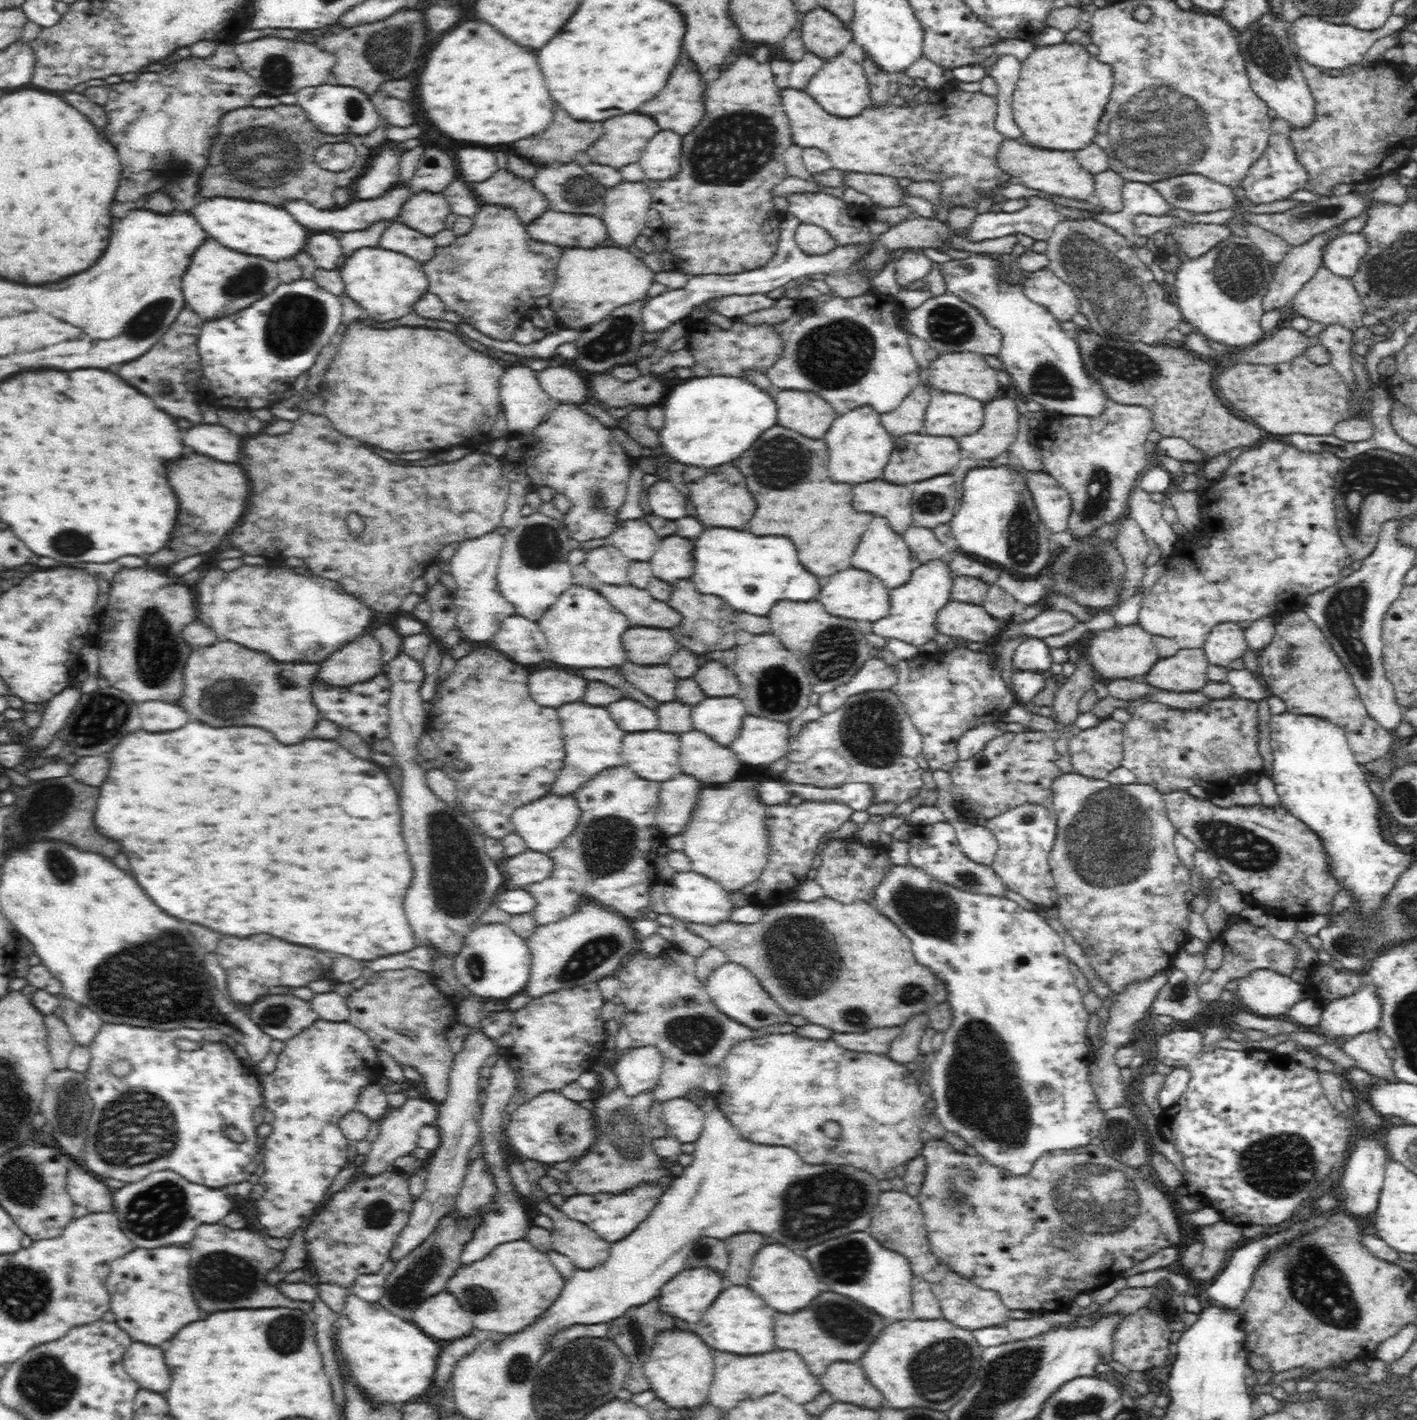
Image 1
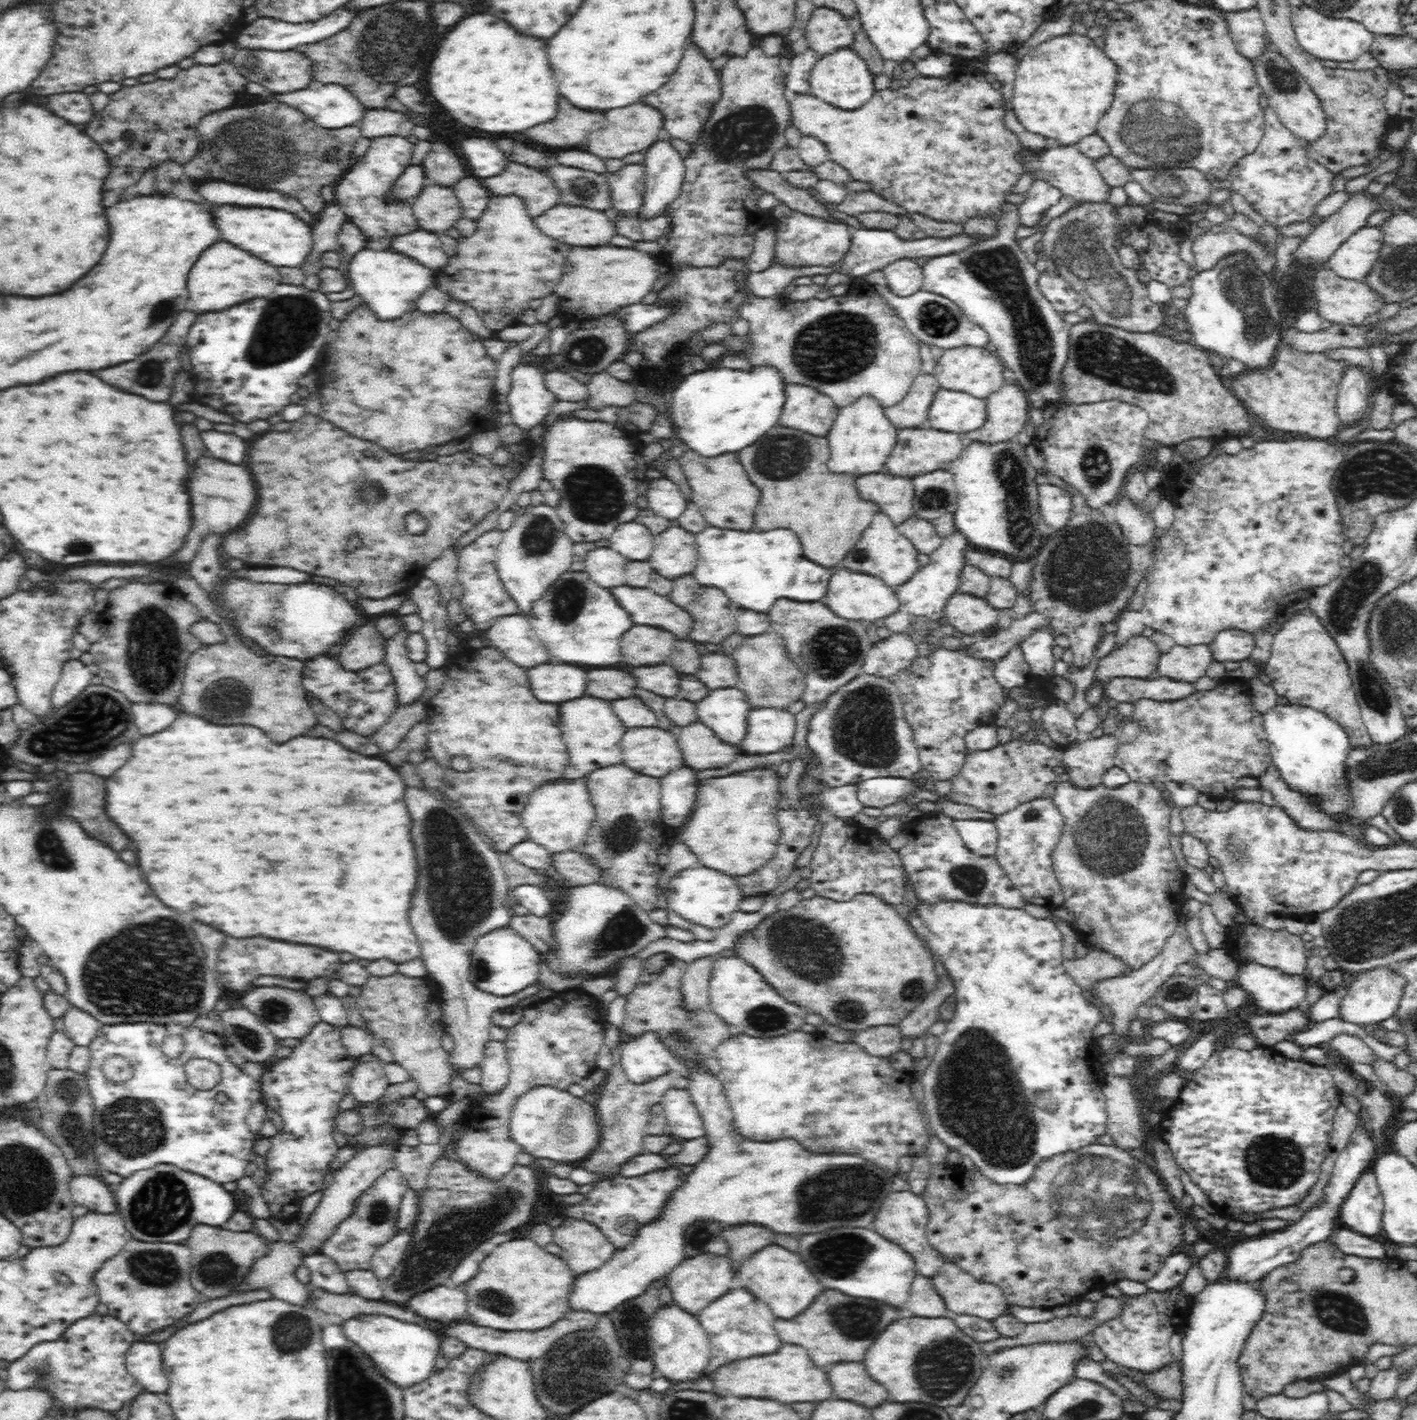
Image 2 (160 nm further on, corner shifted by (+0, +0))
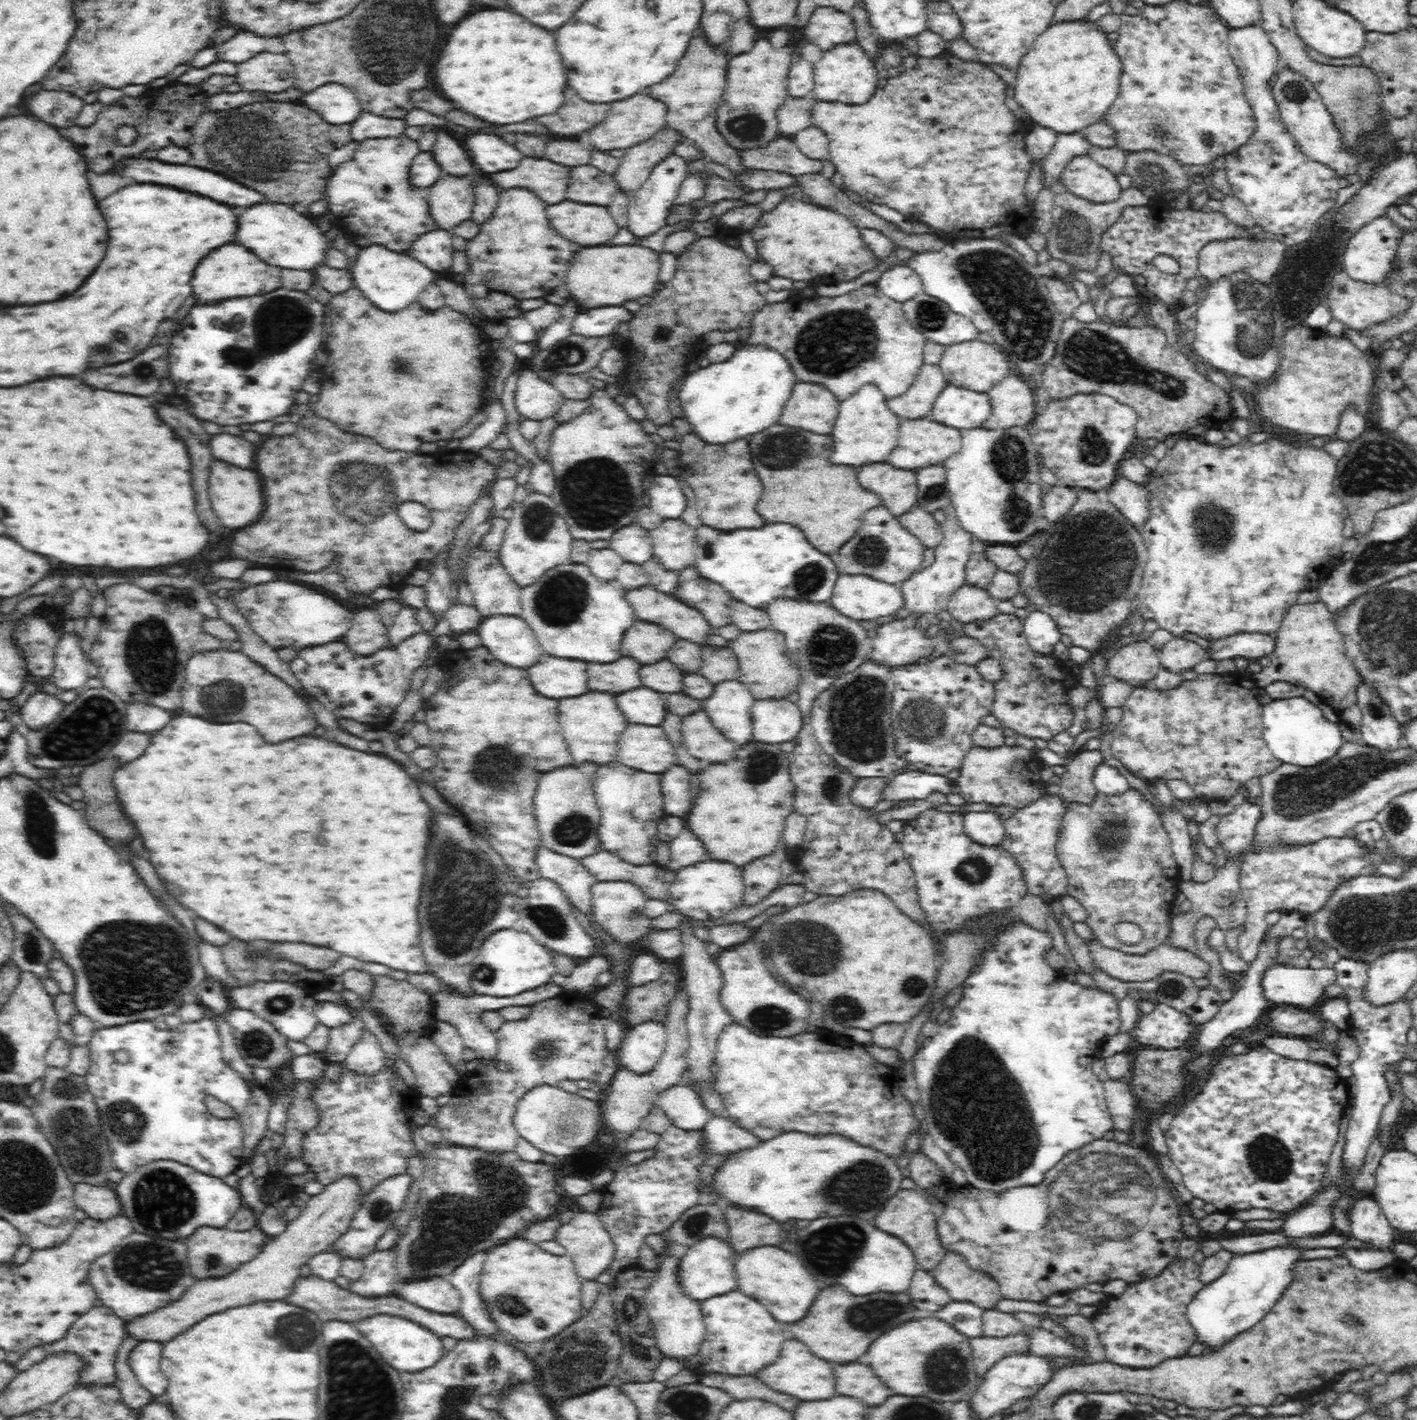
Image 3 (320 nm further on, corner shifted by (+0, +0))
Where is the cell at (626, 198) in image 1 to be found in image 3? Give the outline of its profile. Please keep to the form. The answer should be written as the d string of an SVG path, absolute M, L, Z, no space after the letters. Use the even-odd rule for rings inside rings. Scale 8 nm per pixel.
M665 128L649 141L633 146L632 149L626 149L618 169L612 174L617 187L624 194L632 194L640 190L650 176L652 168L665 156L673 154L673 147L682 140L684 139L674 131Z

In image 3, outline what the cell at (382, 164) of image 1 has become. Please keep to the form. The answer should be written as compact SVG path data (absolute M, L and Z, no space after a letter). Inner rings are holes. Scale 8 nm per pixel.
M379 137L359 141L357 151L352 160L337 166L334 175L330 177L324 195L328 201L328 211L333 215L336 226L346 230L348 238L361 248L370 245L380 245L388 250L407 250L408 246L418 236L436 229L434 221L427 216L425 190L408 185L410 166L420 154L417 141L402 137Z

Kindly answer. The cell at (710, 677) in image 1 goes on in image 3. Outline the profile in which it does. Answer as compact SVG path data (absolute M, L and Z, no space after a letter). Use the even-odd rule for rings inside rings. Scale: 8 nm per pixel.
M706 644L702 645L701 650L703 657L698 674L712 685L737 680L739 663L732 650Z

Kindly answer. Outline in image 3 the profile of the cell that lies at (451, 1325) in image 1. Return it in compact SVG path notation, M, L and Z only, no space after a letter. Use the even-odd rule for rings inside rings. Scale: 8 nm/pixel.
M445 1277L430 1278L429 1281L396 1285L391 1294L404 1298L406 1302L428 1308L431 1313L458 1315L461 1312L462 1295Z

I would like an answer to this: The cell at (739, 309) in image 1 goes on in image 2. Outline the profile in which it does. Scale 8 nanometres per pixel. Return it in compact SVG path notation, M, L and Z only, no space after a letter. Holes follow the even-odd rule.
M856 285L845 295L837 297L829 297L826 299L818 299L810 297L806 301L791 301L784 297L768 297L762 298L760 296L745 295L740 302L734 306L735 316L745 318L749 322L749 337L753 339L753 346L756 346L756 353L750 356L749 361L754 367L766 368L770 367L778 371L778 376L782 379L782 383L785 385L802 385L812 386L816 388L818 392L826 394L827 397L832 398L832 401L838 408L844 408L844 406L850 406L862 397L872 397L878 401L878 404L882 408L890 408L896 406L902 399L909 393L909 388L914 383L914 379L922 374L920 372L921 363L918 354L918 344L920 343L916 337L914 337L905 327L900 316L896 315L896 312L889 305L884 297L878 295L871 287L866 285Z

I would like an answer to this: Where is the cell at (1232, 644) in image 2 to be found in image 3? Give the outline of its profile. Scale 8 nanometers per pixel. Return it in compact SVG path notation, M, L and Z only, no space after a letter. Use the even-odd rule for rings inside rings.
M1236 633L1210 644L1209 657L1214 661L1235 658L1260 659L1274 651L1275 638L1262 633Z

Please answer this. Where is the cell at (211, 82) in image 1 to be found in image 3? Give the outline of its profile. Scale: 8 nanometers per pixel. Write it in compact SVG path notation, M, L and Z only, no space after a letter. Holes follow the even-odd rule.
M212 74L198 84L170 82L158 89L147 89L140 96L124 96L117 102L104 105L102 112L97 116L96 122L88 128L72 126L66 128L66 134L78 142L86 150L86 158L90 158L90 170L94 174L119 174L130 166L132 161L144 161L144 152L154 150L158 152L171 146L187 149L193 141L192 126L198 116L212 111L211 100L218 94L223 94L226 86L237 82L236 75ZM123 125L131 125L138 132L137 139L132 145L124 146L117 143L117 129Z

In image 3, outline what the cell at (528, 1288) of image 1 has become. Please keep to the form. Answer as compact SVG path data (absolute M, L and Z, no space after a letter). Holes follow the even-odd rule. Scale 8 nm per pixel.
M514 1238L490 1250L478 1280L478 1294L498 1332L538 1344L586 1315L580 1302L582 1281L569 1256L554 1256L531 1240Z

